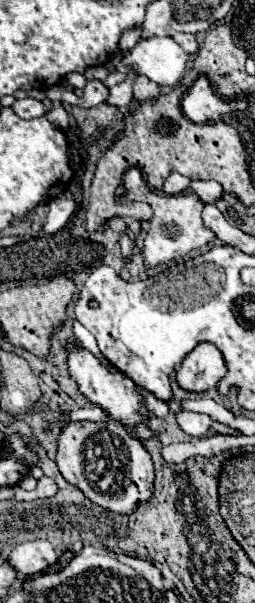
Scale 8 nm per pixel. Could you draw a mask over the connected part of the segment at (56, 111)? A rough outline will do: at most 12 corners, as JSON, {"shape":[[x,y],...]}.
{"shape":[[63,107],[50,109],[45,117],[62,130],[69,128]]}

